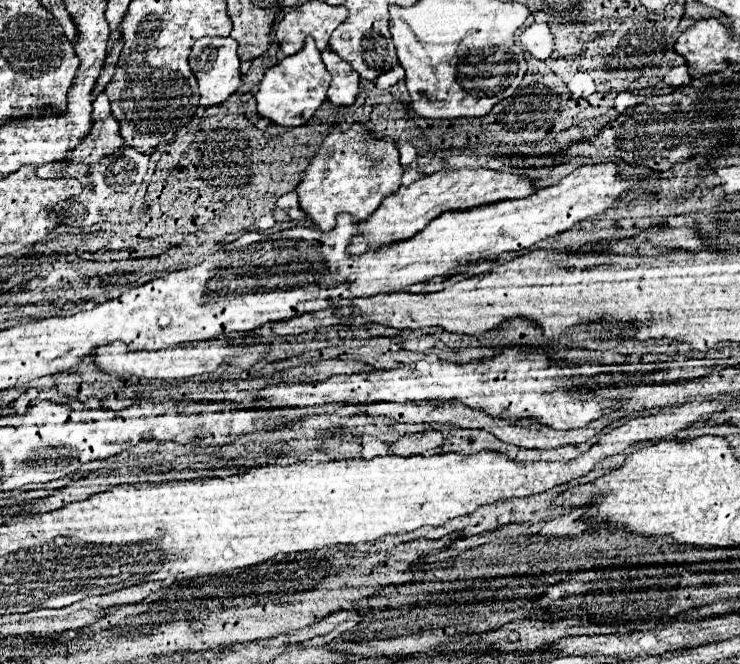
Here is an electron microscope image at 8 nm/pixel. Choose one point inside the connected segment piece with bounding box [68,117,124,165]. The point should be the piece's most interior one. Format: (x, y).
(104, 139)

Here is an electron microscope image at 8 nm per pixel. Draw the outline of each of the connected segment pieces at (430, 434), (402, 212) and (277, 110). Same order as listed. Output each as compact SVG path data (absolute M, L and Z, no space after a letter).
M424 431L424 433L414 433L414 435L404 435L398 437L390 445L390 453L400 455L400 457L410 457L410 455L432 455L436 449L442 447L442 433L440 431Z
M442 167L432 175L424 175L408 187L400 187L396 193L386 197L380 207L360 223L358 235L352 239L348 253L360 255L366 251L374 251L398 241L412 239L416 233L424 231L424 227L446 211L466 211L470 207L480 207L482 203L498 203L502 199L522 199L534 191L530 179L514 173L490 171L490 169L448 169Z
M306 39L302 51L292 57L282 59L276 67L270 67L260 81L256 93L256 111L260 117L270 119L276 125L284 127L300 127L310 121L314 111L326 101L326 91L330 85L330 73L326 71L320 51L314 45L314 39Z

